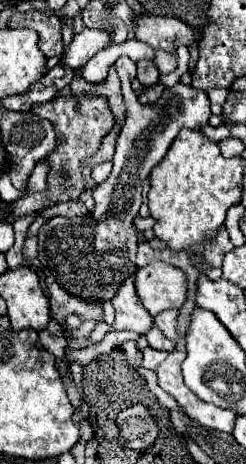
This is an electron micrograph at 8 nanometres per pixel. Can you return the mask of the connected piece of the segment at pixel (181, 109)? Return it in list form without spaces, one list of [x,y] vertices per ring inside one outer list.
[[[123,55],[117,59],[115,69],[123,85],[127,121],[117,139],[113,171],[93,189],[93,211],[73,219],[53,217],[39,231],[39,261],[51,271],[57,283],[79,299],[95,299],[99,303],[113,299],[121,283],[127,277],[133,277],[137,271],[135,255],[139,233],[133,219],[141,207],[143,179],[147,179],[151,169],[165,157],[167,149],[183,127],[199,129],[211,117],[207,93],[195,91],[183,83],[165,89],[155,105],[141,105],[137,101],[137,93],[127,83],[127,79],[135,77],[135,63]]]

